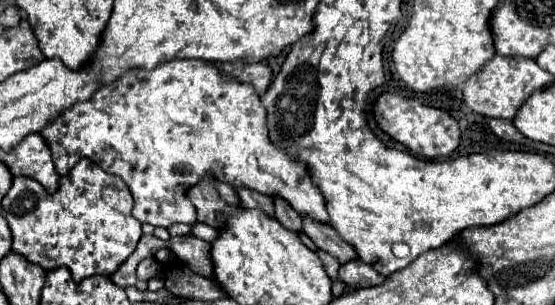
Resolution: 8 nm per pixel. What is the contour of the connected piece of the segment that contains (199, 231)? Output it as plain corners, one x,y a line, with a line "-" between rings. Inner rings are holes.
198,222
194,224
192,234
194,234
196,238
208,242
208,244
212,244
212,242
218,238
218,230
216,230
216,228
212,228
212,226
204,226
204,224
198,224

